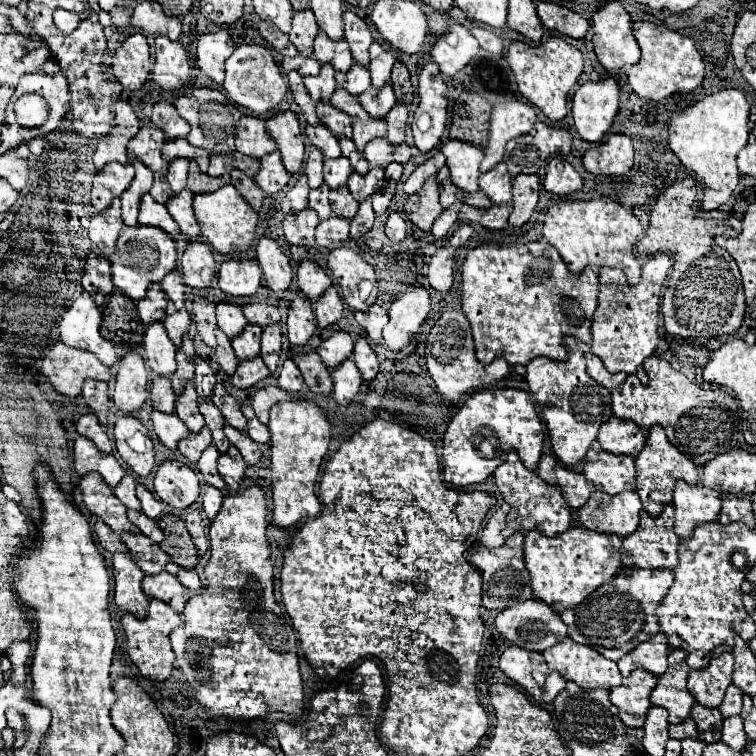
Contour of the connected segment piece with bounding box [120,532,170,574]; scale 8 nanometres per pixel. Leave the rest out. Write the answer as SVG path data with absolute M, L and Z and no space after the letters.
M122 532L120 540L128 546L130 558L134 558L134 562L138 564L138 568L144 574L160 574L164 570L164 566L170 562L168 554L156 542L146 538L144 534Z

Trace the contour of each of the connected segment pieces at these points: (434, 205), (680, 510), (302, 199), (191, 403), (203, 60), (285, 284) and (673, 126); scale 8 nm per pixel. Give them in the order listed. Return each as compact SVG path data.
M430 176L418 194L406 198L404 214L414 226L418 226L424 232L430 232L432 222L438 218L440 212L442 206L438 202L438 182L436 176Z
M678 482L676 488L674 488L674 510L676 510L674 530L676 530L680 540L688 540L698 524L718 520L718 514L720 514L720 494L714 492L714 490L708 490L702 484L690 486L686 482Z
M300 174L298 182L286 192L284 200L282 200L282 212L284 214L298 214L300 210L308 208L308 178L304 174Z
M192 380L186 384L186 390L176 398L176 414L192 434L198 434L204 428L204 418L198 412L198 394Z
M220 28L214 34L204 34L196 46L196 66L212 78L216 84L222 84L224 62L234 52L234 42L226 28Z
M260 238L256 246L256 254L258 254L256 260L266 278L266 286L274 292L288 290L292 282L292 268L282 248L270 238Z
M728 88L716 94L706 96L688 108L678 108L670 120L670 150L680 158L680 162L694 172L704 186L702 210L720 208L734 192L740 180L740 172L736 168L736 154L746 146L750 130L748 130L748 114L750 104L740 90Z

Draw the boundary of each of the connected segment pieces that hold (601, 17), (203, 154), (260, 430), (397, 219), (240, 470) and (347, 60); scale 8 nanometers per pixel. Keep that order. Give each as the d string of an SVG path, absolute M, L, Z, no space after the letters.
M608 2L592 16L592 44L598 62L610 70L638 64L640 48L632 34L632 20L620 2Z
M178 138L178 140L168 140L162 146L162 158L164 162L170 162L174 158L188 158L188 160L196 160L198 168L202 172L208 170L208 152L202 148L194 148L188 144L186 138Z
M244 404L244 406L242 406L242 412L244 412L244 416L248 418L248 436L250 436L254 442L258 442L258 444L268 444L268 442L270 442L270 432L268 432L268 428L266 428L264 424L258 422L252 406L250 406L250 404Z
M392 212L386 222L386 236L390 242L400 242L406 238L406 222L398 212Z
M230 446L230 450L218 458L218 474L224 478L230 490L238 490L244 478L244 470L246 470L246 462L242 460L242 456L234 446Z
M318 32L316 40L314 40L314 58L320 64L332 64L332 68L338 72L350 70L350 66L354 62L350 56L348 42L344 42L344 40L334 42L324 32Z

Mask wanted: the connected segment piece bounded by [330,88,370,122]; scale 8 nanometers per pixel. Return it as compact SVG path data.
M336 88L336 92L334 92L332 98L330 98L330 104L332 104L334 108L346 112L346 114L352 116L352 118L358 118L358 120L362 120L362 122L368 122L368 120L370 120L370 116L366 114L366 110L362 110L358 98L354 98L352 94L346 94L346 90Z

